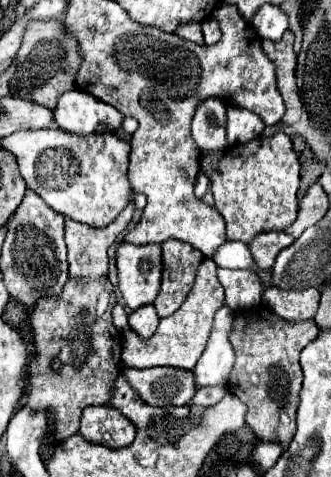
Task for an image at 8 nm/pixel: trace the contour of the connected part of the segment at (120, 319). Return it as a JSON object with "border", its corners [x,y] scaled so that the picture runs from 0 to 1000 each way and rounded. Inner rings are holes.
{"border":[[[347,637],[341,642],[341,679],[353,683],[353,692],[390,692],[390,679],[384,679],[384,654],[366,637]]]}

